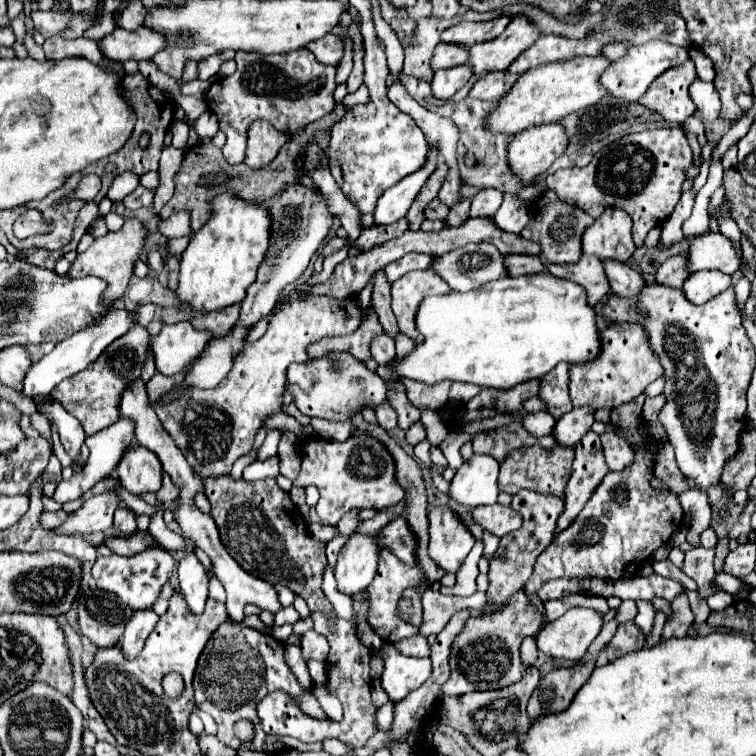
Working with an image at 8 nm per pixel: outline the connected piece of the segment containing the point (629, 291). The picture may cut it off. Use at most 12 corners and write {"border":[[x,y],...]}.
{"border":[[603,260],[611,292],[635,296],[643,276],[625,262]]}

